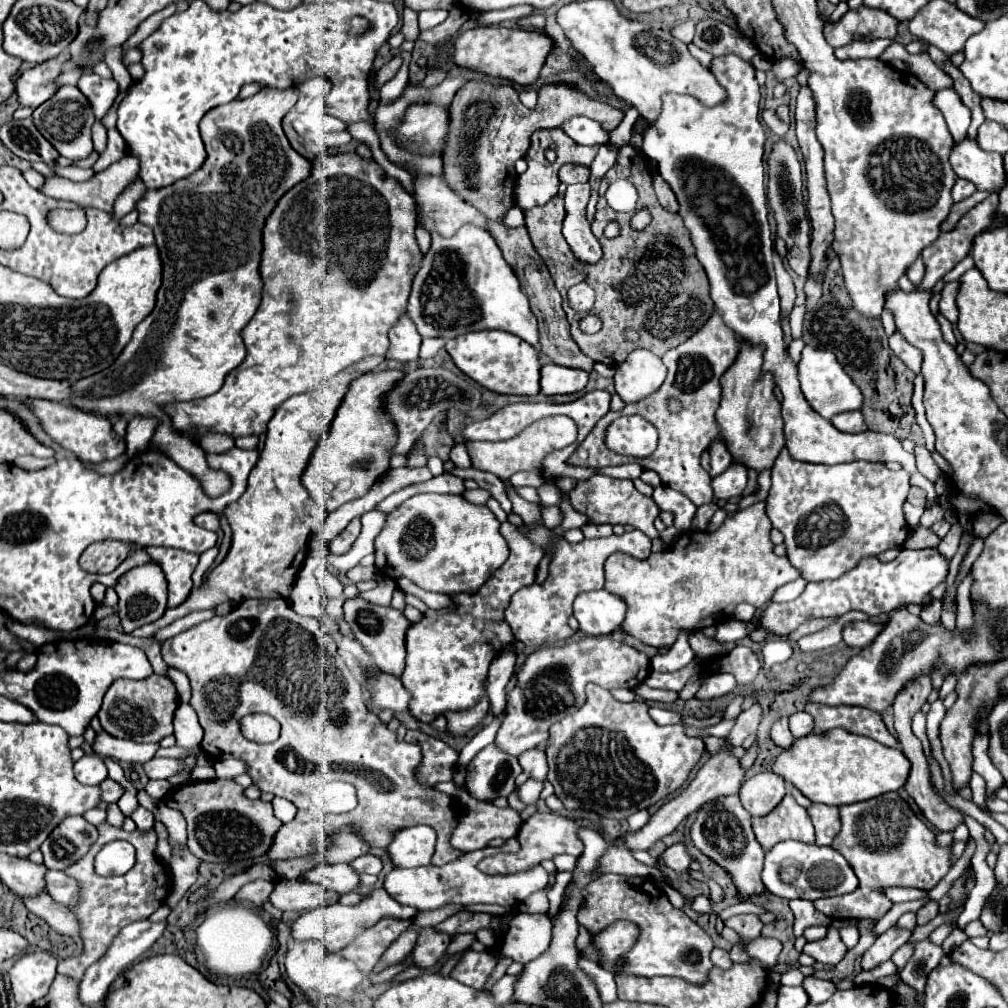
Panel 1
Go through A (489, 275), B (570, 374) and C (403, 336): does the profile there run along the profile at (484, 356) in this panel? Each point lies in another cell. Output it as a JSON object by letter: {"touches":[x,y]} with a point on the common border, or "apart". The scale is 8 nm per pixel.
{"A":{"touches":[503,331]},"B":{"touches":[540,377]},"C":"apart"}

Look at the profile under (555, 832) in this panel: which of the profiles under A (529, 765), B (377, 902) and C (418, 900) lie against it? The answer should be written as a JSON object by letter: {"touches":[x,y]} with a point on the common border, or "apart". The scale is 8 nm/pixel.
{"A":"apart","B":"apart","C":{"touches":[505,853]}}

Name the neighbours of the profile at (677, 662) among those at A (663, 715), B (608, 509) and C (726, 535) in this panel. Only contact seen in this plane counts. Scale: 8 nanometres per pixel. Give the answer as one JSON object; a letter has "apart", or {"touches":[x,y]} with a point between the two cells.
{"A":"apart","B":"apart","C":{"touches":[676,637]}}

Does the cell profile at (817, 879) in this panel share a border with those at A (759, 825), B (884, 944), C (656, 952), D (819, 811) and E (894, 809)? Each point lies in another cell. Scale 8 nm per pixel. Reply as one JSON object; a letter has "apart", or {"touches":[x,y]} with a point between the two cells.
{"A":{"touches":[790,839]},"B":"apart","C":"apart","D":{"touches":[821,845]},"E":{"touches":[853,873]}}

